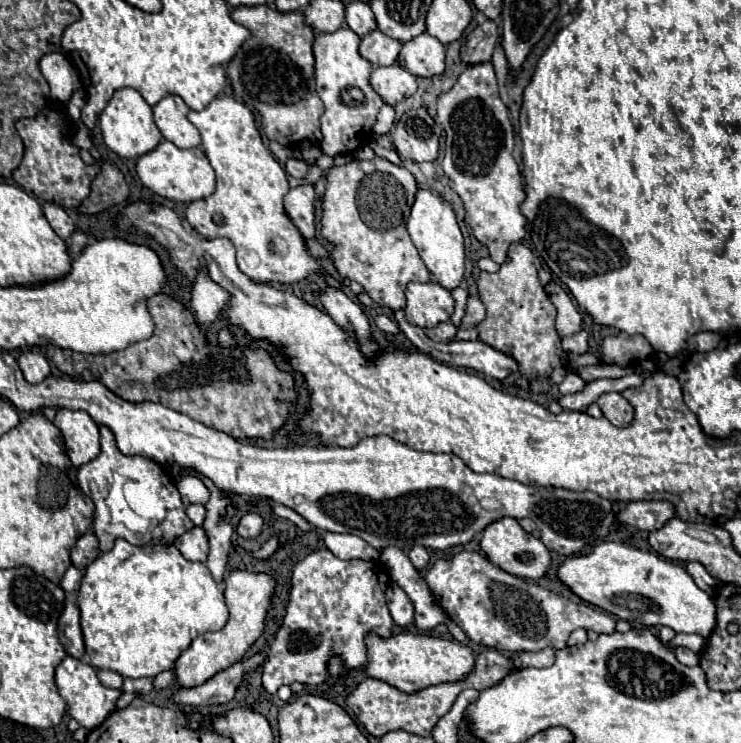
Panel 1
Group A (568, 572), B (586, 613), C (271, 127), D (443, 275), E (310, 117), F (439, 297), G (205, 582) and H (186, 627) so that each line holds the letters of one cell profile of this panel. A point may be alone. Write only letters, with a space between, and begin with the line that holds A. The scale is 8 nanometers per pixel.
A
B
C E
D
F
G H

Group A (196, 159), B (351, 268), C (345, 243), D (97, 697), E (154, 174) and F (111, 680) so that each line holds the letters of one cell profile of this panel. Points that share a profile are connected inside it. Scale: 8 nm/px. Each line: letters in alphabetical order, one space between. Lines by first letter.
A E
B C
D
F

